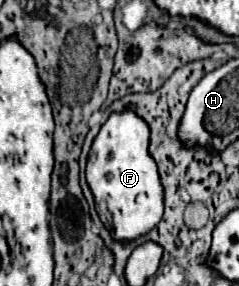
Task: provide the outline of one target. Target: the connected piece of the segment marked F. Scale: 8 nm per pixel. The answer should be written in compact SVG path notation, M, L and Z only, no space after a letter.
M125 108L113 112L93 140L87 160L87 182L95 196L97 212L113 230L113 236L123 242L147 234L163 218L165 188L161 184L157 162L149 154L149 136L149 124L133 110Z

